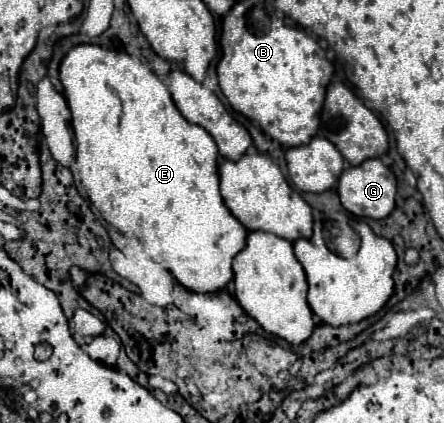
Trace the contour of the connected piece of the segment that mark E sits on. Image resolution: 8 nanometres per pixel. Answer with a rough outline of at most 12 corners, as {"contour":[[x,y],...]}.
{"contour":[[126,51],[58,71],[80,183],[190,291],[248,229],[218,149]]}

